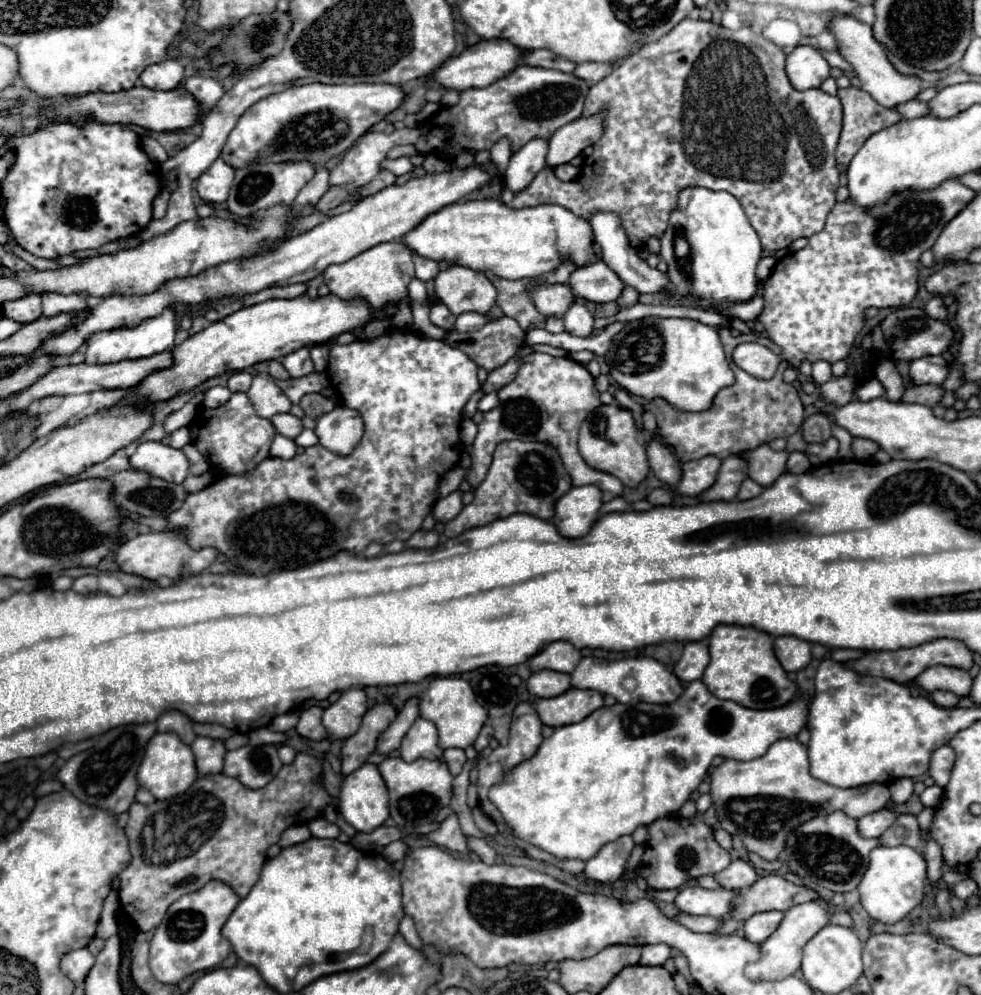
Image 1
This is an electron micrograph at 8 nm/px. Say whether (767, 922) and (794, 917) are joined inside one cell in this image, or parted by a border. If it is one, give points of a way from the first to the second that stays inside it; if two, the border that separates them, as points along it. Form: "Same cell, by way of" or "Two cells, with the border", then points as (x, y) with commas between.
Two cells, with the border (759, 945), (765, 942), (777, 930), (778, 925), (783, 921), (784, 911)

